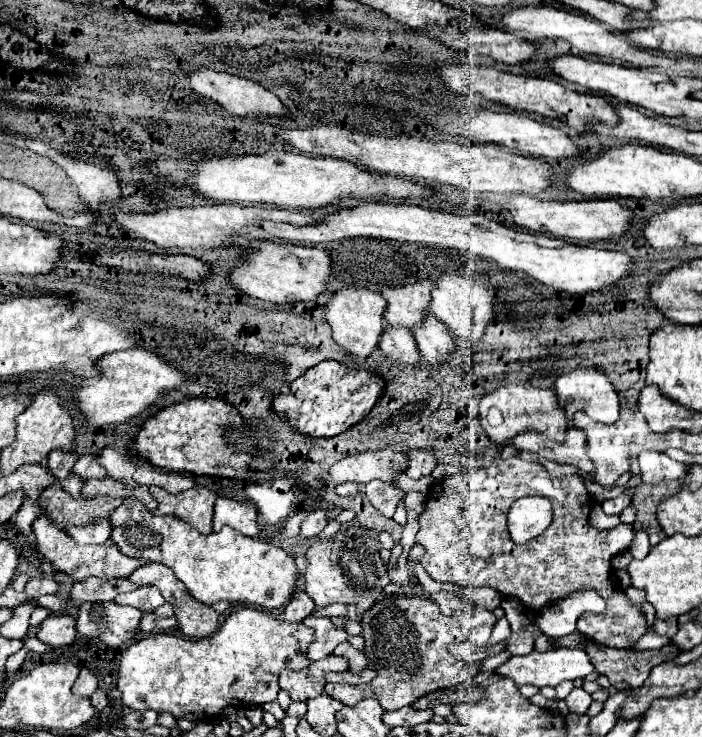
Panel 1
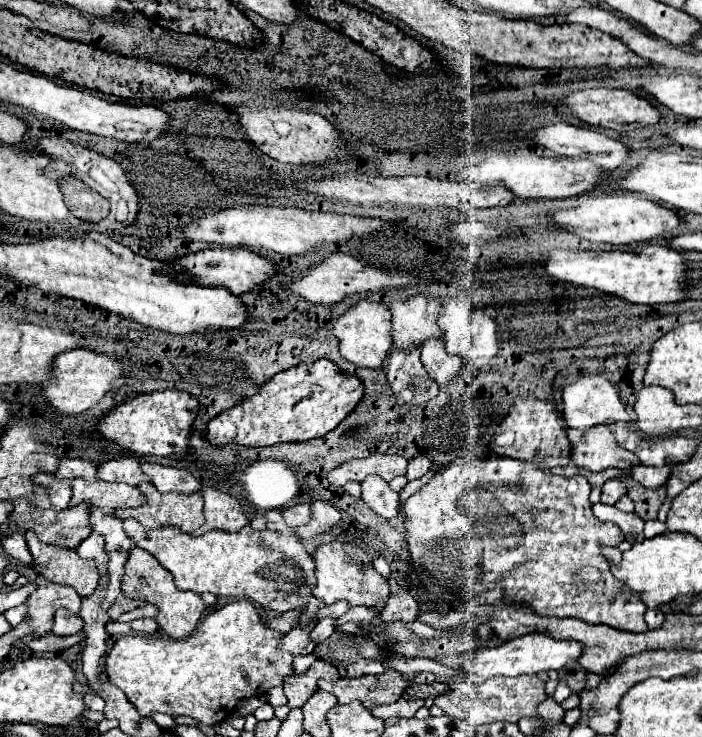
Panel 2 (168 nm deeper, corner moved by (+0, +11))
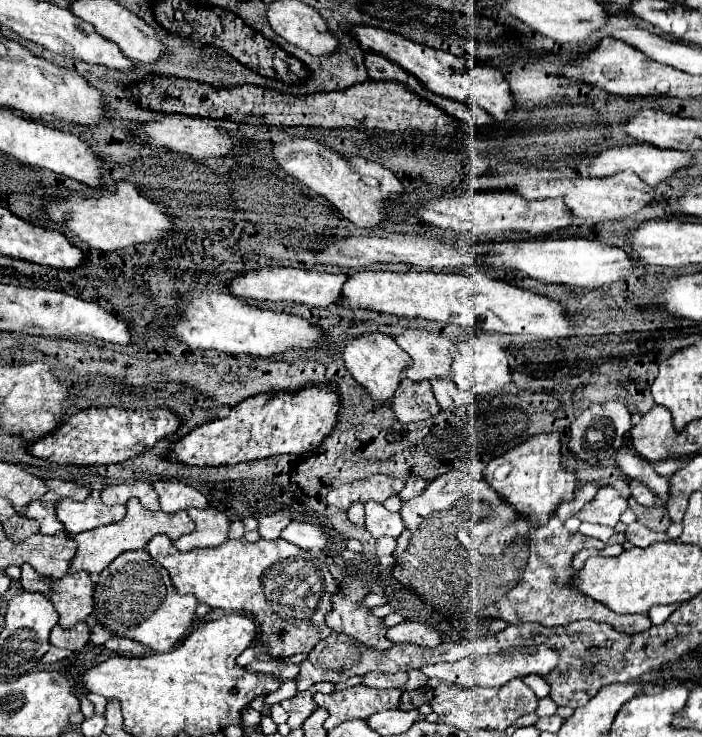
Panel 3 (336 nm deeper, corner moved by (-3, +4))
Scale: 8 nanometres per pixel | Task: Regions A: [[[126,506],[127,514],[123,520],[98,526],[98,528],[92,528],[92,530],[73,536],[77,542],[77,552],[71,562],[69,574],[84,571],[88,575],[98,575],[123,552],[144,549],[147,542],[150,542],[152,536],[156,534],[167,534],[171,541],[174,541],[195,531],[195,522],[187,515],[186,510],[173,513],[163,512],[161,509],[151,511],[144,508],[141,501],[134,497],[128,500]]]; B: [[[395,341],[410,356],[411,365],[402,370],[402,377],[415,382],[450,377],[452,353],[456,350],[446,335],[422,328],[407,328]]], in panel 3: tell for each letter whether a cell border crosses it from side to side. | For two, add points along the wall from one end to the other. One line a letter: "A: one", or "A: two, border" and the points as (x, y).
A: one
B: one

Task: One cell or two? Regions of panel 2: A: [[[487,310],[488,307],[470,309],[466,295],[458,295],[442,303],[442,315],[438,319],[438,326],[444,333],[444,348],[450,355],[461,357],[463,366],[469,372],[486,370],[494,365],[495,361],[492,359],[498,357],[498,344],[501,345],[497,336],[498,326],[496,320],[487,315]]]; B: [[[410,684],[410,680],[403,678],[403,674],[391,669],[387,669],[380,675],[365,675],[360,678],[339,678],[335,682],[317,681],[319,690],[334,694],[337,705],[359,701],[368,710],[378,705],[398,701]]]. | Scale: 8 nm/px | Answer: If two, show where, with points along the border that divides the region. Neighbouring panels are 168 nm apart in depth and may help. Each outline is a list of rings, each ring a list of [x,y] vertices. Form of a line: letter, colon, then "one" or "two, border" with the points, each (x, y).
A: one
B: one

